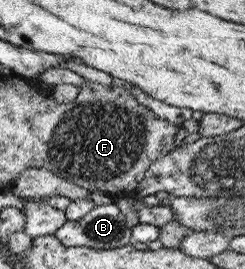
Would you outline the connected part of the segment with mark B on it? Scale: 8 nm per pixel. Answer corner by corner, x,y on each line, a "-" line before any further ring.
114,201
105,205
95,205
85,216
79,218
79,220
66,220
53,235
67,248
86,246
105,250
127,245
133,241
130,236
130,228
125,225
123,214
121,214
118,205

